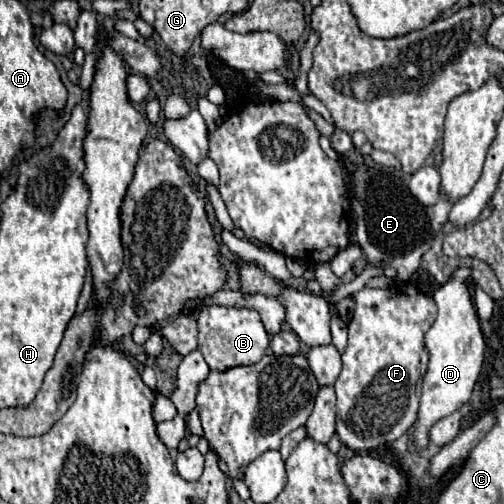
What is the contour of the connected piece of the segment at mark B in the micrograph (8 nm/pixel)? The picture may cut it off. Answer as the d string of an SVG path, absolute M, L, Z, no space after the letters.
M207 306L197 318L199 326L199 352L205 356L205 362L213 372L225 372L235 366L255 364L263 358L269 348L269 336L263 328L257 310L251 308L225 308L225 306Z

